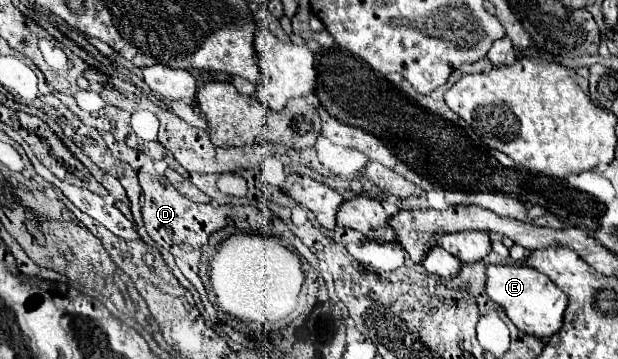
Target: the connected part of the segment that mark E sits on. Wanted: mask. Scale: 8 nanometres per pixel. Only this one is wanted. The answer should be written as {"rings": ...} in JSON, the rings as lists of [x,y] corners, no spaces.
{"rings":[[[487,264],[487,296],[497,302],[513,324],[535,338],[553,336],[563,324],[567,294],[559,290],[545,274],[525,264]]]}

